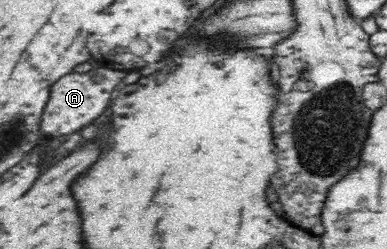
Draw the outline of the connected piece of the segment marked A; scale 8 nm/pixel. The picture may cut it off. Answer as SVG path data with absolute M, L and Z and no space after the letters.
M102 67L102 69L92 69L88 73L70 73L70 75L62 77L60 81L56 81L56 85L52 85L50 101L42 115L44 137L56 139L62 135L70 135L70 133L76 133L78 129L82 130L94 119L98 119L108 107L110 93L124 77L126 77L126 73L122 73L122 71L112 71L112 69Z

